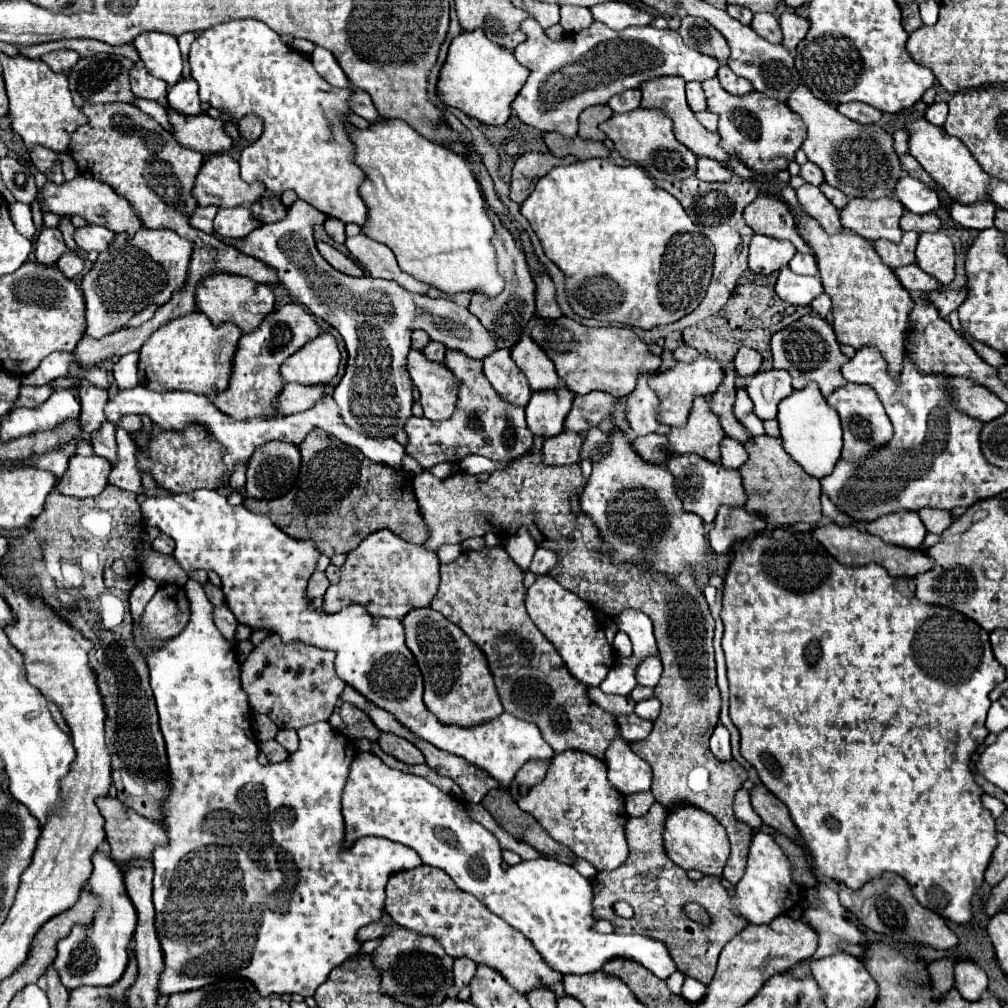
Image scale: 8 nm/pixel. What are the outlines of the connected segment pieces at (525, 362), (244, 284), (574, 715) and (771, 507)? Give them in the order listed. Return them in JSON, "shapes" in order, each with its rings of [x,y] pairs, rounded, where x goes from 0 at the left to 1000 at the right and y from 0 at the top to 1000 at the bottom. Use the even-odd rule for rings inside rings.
{"shapes":[[[[518,333],[514,343],[510,343],[510,347],[506,349],[512,363],[524,375],[528,389],[554,387],[558,383],[558,377],[554,375],[550,361],[546,359],[546,355],[542,355],[536,343],[530,343],[530,339],[526,339],[526,333]]],[[[214,272],[196,282],[194,302],[196,308],[202,310],[212,323],[218,323],[220,319],[232,319],[242,331],[248,331],[272,308],[272,292],[264,282],[256,282],[248,276]]],[[[480,542],[474,548],[458,548],[450,558],[437,560],[437,571],[438,571],[438,577],[427,603],[440,609],[448,619],[456,621],[462,627],[462,631],[480,647],[486,659],[486,667],[490,671],[496,694],[500,698],[500,706],[516,714],[530,716],[550,746],[575,744],[597,754],[601,740],[607,736],[609,728],[613,726],[611,712],[599,706],[585,692],[581,692],[583,683],[563,667],[552,643],[540,633],[540,629],[526,615],[520,603],[520,593],[522,593],[522,583],[518,581],[520,567],[508,558],[504,548],[498,542],[490,542],[490,544]]],[[[748,433],[738,440],[742,448],[742,458],[732,466],[738,478],[742,496],[738,504],[742,508],[752,508],[762,520],[790,520],[804,518],[810,520],[815,516],[813,508],[813,478],[812,474],[798,468],[798,464],[784,454],[776,442],[776,435],[766,433]]]]}

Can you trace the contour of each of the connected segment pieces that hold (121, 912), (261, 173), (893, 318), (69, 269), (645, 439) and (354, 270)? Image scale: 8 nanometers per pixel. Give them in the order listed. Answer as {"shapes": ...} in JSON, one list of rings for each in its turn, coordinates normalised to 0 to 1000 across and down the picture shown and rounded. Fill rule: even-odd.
{"shapes":[[[[103,845],[93,847],[93,865],[89,869],[89,883],[101,891],[101,903],[97,903],[97,911],[89,919],[75,919],[71,927],[67,927],[62,935],[58,935],[58,948],[54,952],[54,960],[60,966],[62,976],[67,982],[77,978],[111,978],[115,976],[127,956],[127,937],[133,929],[135,921],[135,901],[127,891],[123,881],[123,871],[119,859],[105,849]]],[[[252,18],[228,20],[198,32],[187,62],[198,85],[198,99],[208,103],[208,111],[220,119],[254,113],[262,121],[260,135],[238,153],[242,181],[260,181],[272,192],[292,188],[298,198],[327,216],[363,222],[365,206],[355,192],[363,173],[351,163],[345,129],[349,89],[325,83],[304,54],[284,46],[272,30]]],[[[784,206],[784,210],[790,218],[792,232],[808,248],[817,290],[825,298],[825,323],[831,339],[843,341],[845,345],[857,341],[871,343],[883,363],[883,369],[889,373],[895,361],[897,329],[901,323],[903,308],[907,306],[907,298],[891,280],[885,266],[873,258],[863,238],[845,230],[821,232],[806,214],[788,206]]],[[[63,252],[58,260],[56,260],[56,264],[58,264],[58,268],[65,274],[65,276],[73,276],[73,274],[77,274],[79,270],[81,270],[81,266],[83,266],[83,258],[77,254],[77,252]]],[[[641,431],[641,433],[635,433],[631,437],[627,437],[627,444],[629,448],[639,456],[639,458],[645,458],[645,460],[657,460],[663,456],[661,452],[661,433],[655,433],[655,431]]],[[[313,240],[313,246],[315,246],[315,250],[319,252],[319,256],[323,256],[323,260],[325,260],[329,266],[333,266],[333,268],[345,272],[345,274],[359,274],[359,272],[361,272],[355,262],[351,262],[345,254],[341,254],[341,252],[335,250],[333,246],[329,246],[327,242]]]]}

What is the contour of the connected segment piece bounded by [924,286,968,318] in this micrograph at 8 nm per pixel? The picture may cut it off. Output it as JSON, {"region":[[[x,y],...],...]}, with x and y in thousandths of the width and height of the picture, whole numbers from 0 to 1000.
{"region":[[[958,284],[952,288],[927,288],[927,290],[917,292],[917,296],[931,306],[935,315],[940,315],[940,312],[958,298],[958,290],[960,290]]]}

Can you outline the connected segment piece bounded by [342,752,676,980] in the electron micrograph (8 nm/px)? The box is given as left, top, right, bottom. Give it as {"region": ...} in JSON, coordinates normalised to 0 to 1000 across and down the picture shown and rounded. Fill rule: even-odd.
{"region":[[[357,746],[351,752],[339,790],[339,806],[343,812],[343,827],[351,833],[357,829],[379,829],[407,839],[421,857],[438,861],[456,883],[466,885],[484,903],[516,923],[540,948],[542,956],[556,966],[587,966],[611,950],[629,952],[657,972],[671,964],[657,935],[641,933],[637,927],[615,929],[589,925],[587,875],[581,871],[589,871],[591,861],[583,853],[569,851],[569,861],[579,871],[565,857],[544,851],[498,863],[495,834],[478,817],[464,812],[460,796],[440,788],[423,772],[383,760],[369,746]]]}

